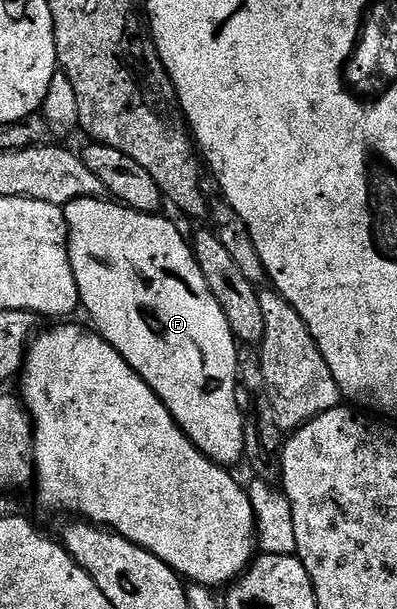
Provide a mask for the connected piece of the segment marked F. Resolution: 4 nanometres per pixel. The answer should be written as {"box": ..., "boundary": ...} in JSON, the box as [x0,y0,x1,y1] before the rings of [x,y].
{"box":[64,197,246,468],"boundary":[[[104,197],[99,198],[77,198],[74,202],[69,202],[64,206],[65,222],[69,226],[69,259],[71,268],[75,276],[75,284],[79,288],[81,306],[89,313],[88,321],[92,329],[101,335],[127,364],[146,382],[163,400],[163,404],[171,412],[171,416],[179,424],[181,431],[185,433],[213,462],[217,462],[223,467],[233,468],[237,461],[245,458],[245,420],[246,415],[241,414],[241,406],[237,403],[237,390],[239,391],[239,379],[237,376],[237,356],[239,353],[239,343],[231,332],[231,324],[227,324],[227,316],[223,316],[223,308],[219,308],[219,300],[211,296],[211,288],[207,288],[207,280],[203,280],[201,266],[197,258],[193,255],[193,247],[188,237],[181,235],[181,230],[173,222],[161,218],[160,213],[144,214],[138,210],[132,210],[130,206],[122,206],[116,200],[105,202]]]}

